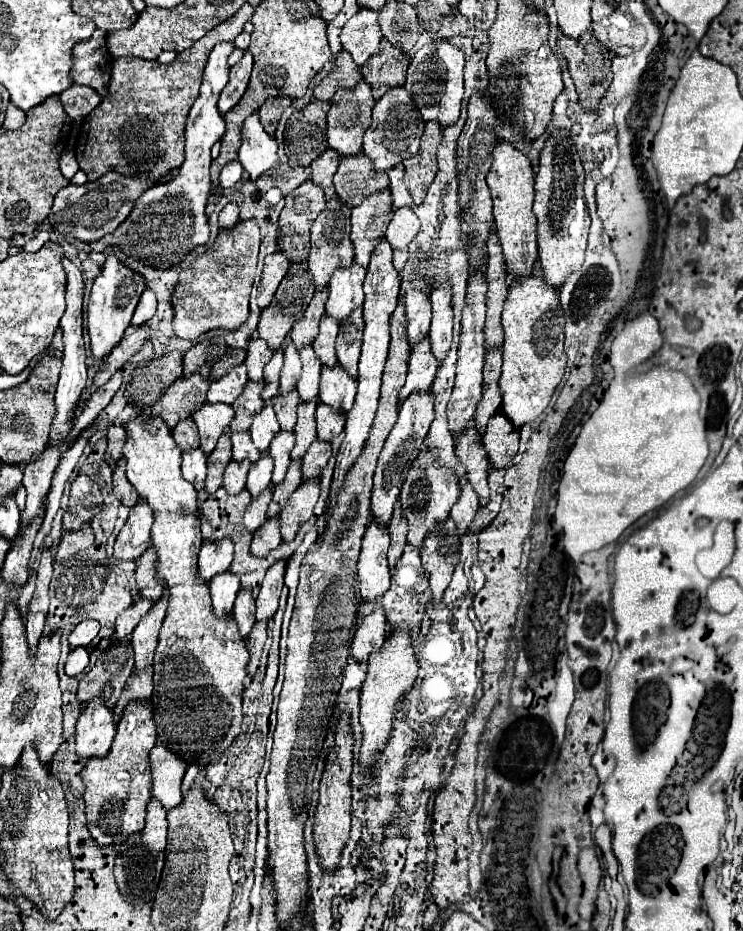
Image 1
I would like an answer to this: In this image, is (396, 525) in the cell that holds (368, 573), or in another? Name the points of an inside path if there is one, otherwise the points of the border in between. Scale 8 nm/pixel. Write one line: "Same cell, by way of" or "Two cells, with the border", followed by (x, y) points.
Two cells, with the border (386, 528), (389, 532), (391, 540), (391, 544), (388, 550), (388, 566), (390, 567), (390, 570)

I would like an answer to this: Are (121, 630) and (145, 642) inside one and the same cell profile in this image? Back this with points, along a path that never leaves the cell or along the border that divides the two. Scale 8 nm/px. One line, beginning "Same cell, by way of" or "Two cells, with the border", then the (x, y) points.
Two cells, with the border (130, 636), (154, 604)

